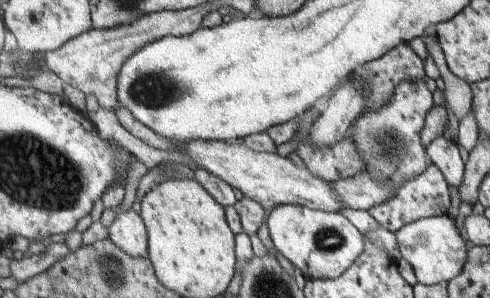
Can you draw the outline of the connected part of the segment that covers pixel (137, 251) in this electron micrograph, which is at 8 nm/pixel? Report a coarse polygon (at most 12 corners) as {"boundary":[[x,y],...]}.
{"boundary":[[141,213],[119,214],[110,237],[129,255],[149,258],[150,233]]}

